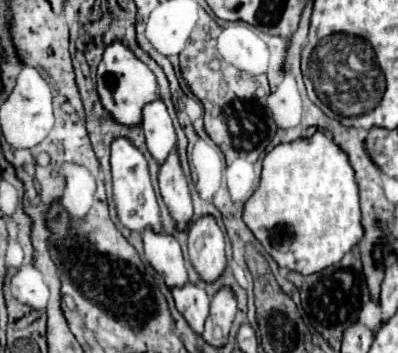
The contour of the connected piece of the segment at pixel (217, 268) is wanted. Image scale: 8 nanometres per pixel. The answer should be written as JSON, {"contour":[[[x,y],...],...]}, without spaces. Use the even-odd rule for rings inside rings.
{"contour":[[[200,216],[190,226],[188,254],[202,280],[212,282],[222,274],[226,266],[224,232],[216,224],[214,216]]]}

